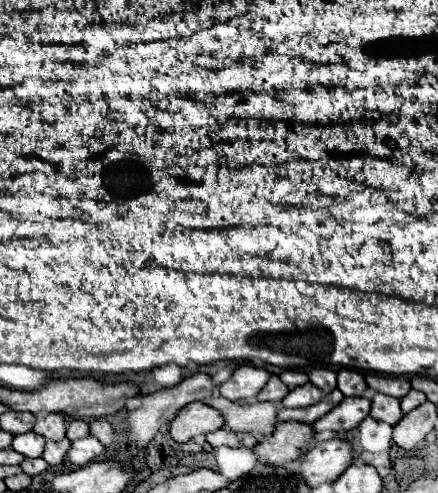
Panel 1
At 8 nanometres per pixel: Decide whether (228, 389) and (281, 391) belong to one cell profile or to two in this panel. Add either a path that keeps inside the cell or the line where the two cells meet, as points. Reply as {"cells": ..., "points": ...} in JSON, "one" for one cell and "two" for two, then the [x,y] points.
{"cells":"two","points":[[256,398],[258,392],[260,392],[260,390],[264,388],[264,386],[268,383],[268,380],[270,380],[270,378],[273,375]]}

